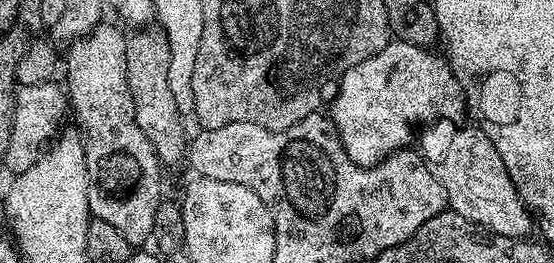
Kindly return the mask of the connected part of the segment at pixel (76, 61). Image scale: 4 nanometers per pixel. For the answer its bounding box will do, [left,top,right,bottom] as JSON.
[66,23,162,247]

